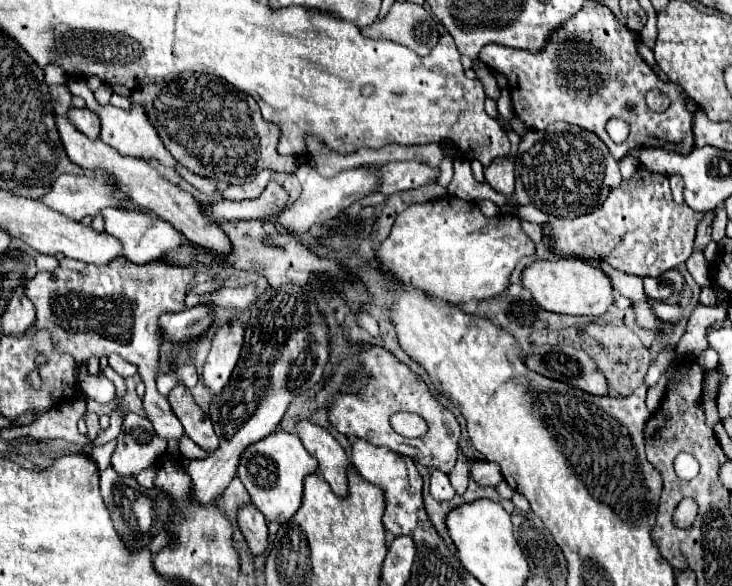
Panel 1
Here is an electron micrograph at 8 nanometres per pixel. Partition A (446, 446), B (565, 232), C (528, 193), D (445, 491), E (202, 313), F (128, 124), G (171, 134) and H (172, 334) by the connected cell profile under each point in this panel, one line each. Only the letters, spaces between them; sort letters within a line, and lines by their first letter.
A
B
C
D
E H
F
G

